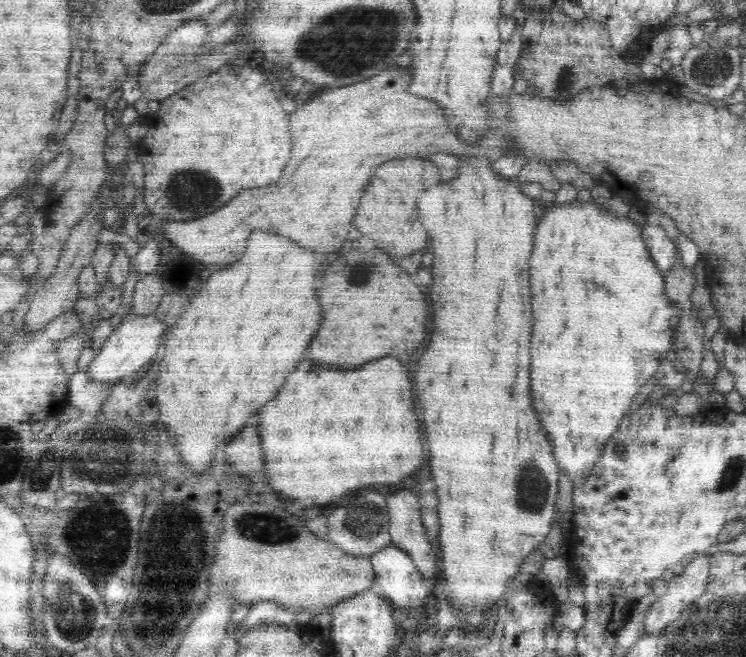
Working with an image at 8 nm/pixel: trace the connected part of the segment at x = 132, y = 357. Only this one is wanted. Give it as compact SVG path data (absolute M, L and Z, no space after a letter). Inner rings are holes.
M129 312L120 323L120 326L114 328L110 336L105 340L100 352L94 356L86 373L90 375L92 381L102 381L102 383L120 384L120 379L134 376L133 372L143 372L152 364L155 354L159 349L160 339L170 328L168 323L156 319L154 315L146 316Z

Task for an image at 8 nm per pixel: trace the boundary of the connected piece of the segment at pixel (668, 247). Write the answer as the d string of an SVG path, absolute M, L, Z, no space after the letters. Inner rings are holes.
M654 223L642 226L642 237L658 270L667 271L676 262L677 243L670 239L664 228Z

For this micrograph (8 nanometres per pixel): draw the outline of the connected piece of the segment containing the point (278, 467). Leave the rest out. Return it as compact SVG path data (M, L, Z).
M388 356L388 358L380 358L376 362L368 362L356 370L334 370L334 368L314 368L310 372L300 372L300 374L290 374L284 388L280 390L280 394L268 402L260 414L254 418L252 416L252 424L260 426L260 436L262 436L262 457L270 464L268 466L268 474L270 476L268 483L277 492L279 500L284 504L284 500L300 500L302 504L310 506L310 504L326 504L332 502L334 498L342 496L346 490L354 490L358 486L368 486L368 484L396 484L400 482L404 476L410 476L412 472L416 472L422 462L424 462L424 446L422 446L422 436L420 436L420 428L418 428L418 420L414 414L414 402L412 402L412 382L408 376L408 370L402 362L398 362L396 358Z

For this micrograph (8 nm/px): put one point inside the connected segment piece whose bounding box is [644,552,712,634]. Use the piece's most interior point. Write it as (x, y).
(692, 584)

